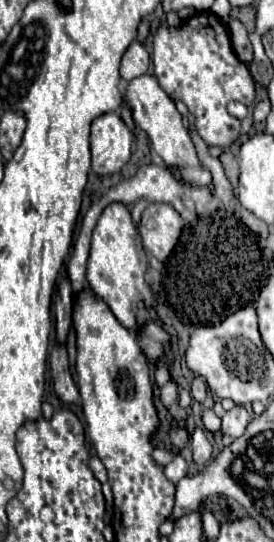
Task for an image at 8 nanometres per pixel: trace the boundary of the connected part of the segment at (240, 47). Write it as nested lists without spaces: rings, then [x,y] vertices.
[[[231,20],[231,22],[227,24],[227,30],[229,30],[231,42],[233,42],[235,54],[239,56],[239,60],[241,60],[241,62],[249,64],[249,62],[253,60],[253,48],[251,48],[249,34],[247,34],[245,26],[243,26],[239,20]]]

